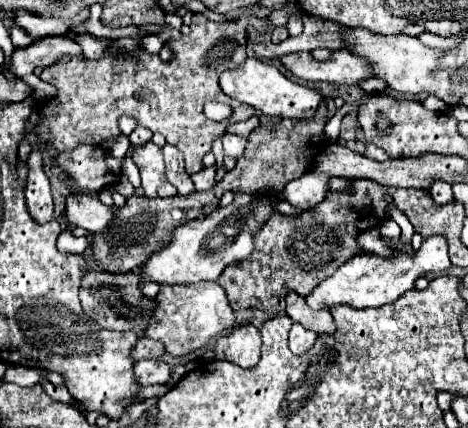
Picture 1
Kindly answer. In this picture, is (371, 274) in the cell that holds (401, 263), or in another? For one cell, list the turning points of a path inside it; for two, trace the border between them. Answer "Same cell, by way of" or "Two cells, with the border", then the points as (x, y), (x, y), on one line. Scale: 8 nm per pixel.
Same cell, by way of (376, 281)

